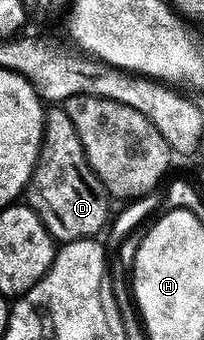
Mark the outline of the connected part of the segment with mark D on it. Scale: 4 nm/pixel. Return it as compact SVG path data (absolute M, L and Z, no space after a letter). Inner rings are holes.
M53 106L45 113L45 133L37 165L29 179L27 203L35 210L35 214L39 214L43 226L47 226L57 242L96 237L104 233L110 223L111 197L87 162L83 142L79 142L79 134L75 130L75 122L71 122L64 107Z

